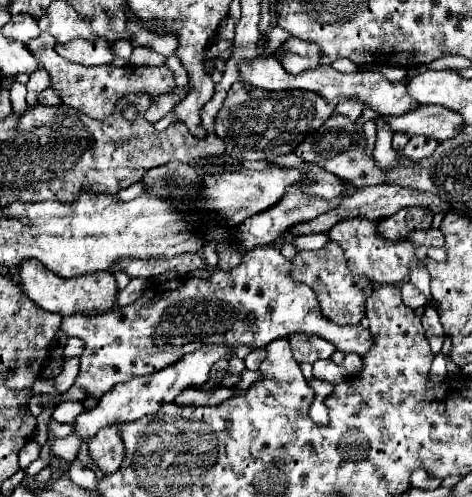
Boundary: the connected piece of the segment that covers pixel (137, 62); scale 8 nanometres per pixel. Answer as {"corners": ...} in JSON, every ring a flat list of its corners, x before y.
{"corners":[[138,46,132,52,132,64,134,66,164,66,166,58,162,54,158,54,158,52,154,52,152,48]]}

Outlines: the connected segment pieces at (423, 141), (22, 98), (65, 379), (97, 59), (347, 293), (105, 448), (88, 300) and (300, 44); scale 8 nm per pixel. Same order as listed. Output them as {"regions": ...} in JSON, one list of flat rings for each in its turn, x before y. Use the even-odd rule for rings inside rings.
{"regions":[[[412,136,410,142,404,146,404,154,410,160,422,160,426,156,430,156,436,150,438,142,434,138,426,138,426,136]],[[14,82,10,88,10,100,12,100,12,112,24,114,24,110,26,110,26,86,20,82]],[[66,358,64,360,64,372,62,372,62,376,56,378,56,384,62,390,68,390,74,384,74,380,76,380,78,370,80,370,80,360,78,358]],[[102,38,96,40,70,40,66,44,56,44,56,52,70,62,78,62,84,66,98,66,98,64,112,64,116,54,112,52,112,42]],[[328,242,320,250,298,252,292,258,290,276,296,282,302,282,316,292,322,316,326,316,334,324,360,324,360,320,366,316,364,304,366,304,366,298,370,296,370,280,366,276,350,274,342,248,336,242]],[[116,426,98,430,98,434,94,434,88,440,88,450,90,450,90,458,106,474,116,472,124,460,124,446,122,446,122,438,118,438]],[[34,258,22,260,18,270,20,270,22,290,42,310,70,316,70,314,102,314,102,310,114,308,114,298,116,298,118,288,116,288,114,276,106,270,98,272,98,274,76,276,76,278,60,278,60,276,52,274,50,270,46,270,46,266,42,266,42,262,38,262]],[[288,38,276,52,276,60,288,70,288,74,300,74,302,70,320,66,318,58,320,50,314,42,306,42,300,38]]]}

